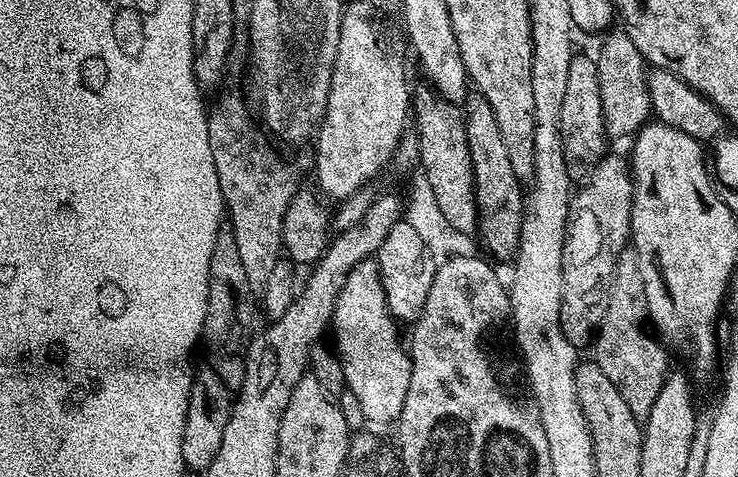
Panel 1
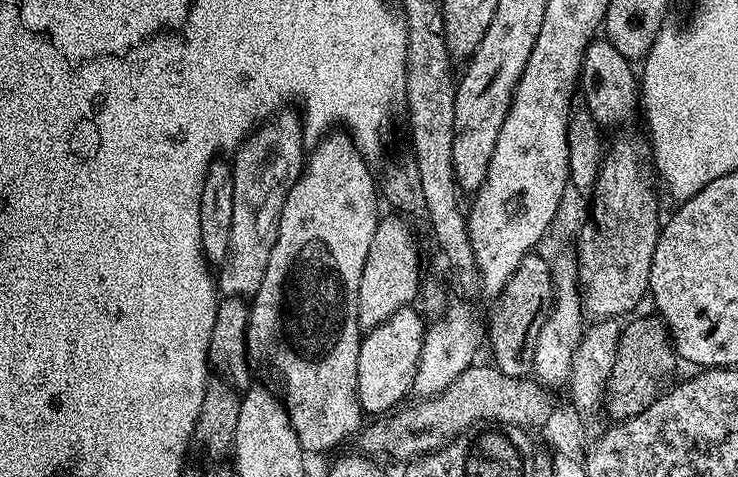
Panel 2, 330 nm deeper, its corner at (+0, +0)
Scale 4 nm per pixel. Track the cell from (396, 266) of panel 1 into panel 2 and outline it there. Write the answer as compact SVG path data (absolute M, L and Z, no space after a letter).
M415 307L399 308L394 314L390 314L390 318L386 318L386 322L382 322L376 328L367 329L366 335L361 339L360 349L356 357L358 358L358 382L356 389L358 390L358 402L360 403L361 413L376 412L372 414L388 414L397 406L405 403L406 397L412 392L412 383L414 382L414 374L418 370L418 362L420 361L420 351L422 350L422 342L426 331L426 320L419 311L415 312Z

